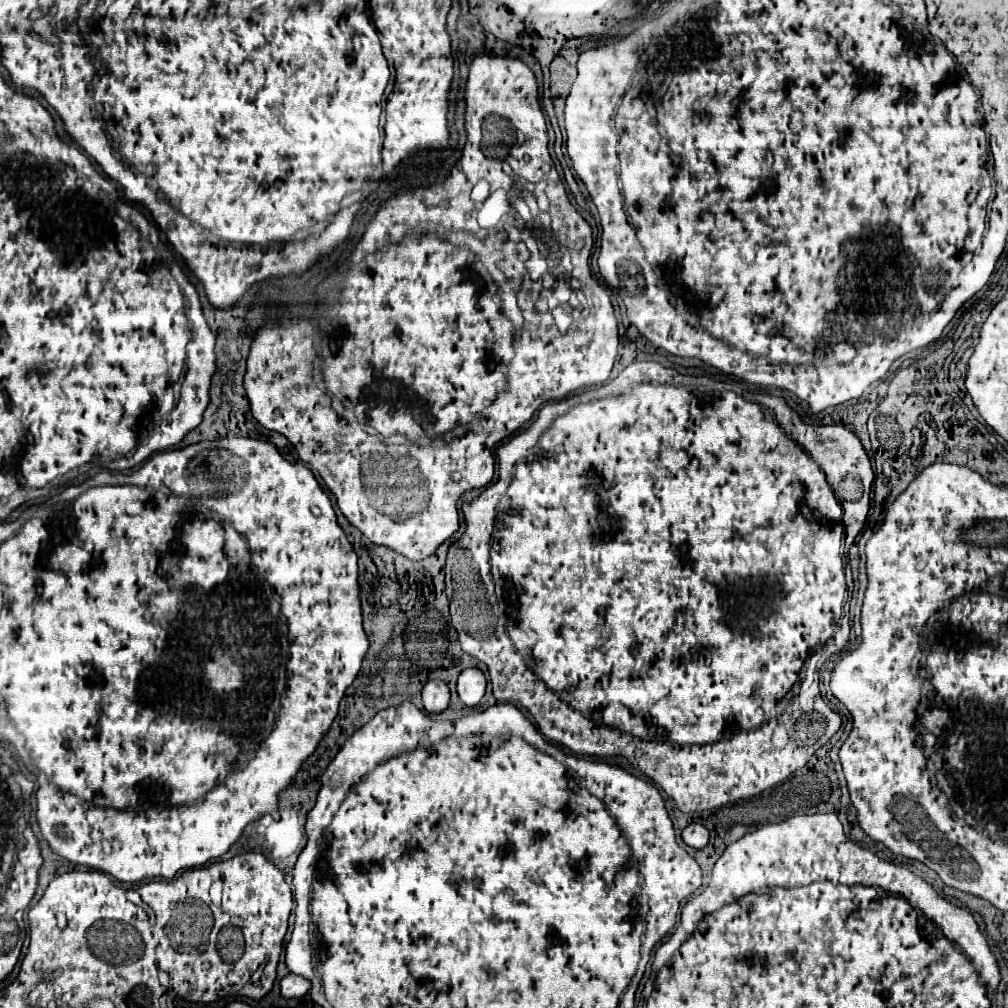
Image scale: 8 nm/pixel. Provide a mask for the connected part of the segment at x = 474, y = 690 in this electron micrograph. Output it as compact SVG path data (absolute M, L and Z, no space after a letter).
M468 667L458 677L458 695L466 707L476 707L486 691L486 677L478 667Z

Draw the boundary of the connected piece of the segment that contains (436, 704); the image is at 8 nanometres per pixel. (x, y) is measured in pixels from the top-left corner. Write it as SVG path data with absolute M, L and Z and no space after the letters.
M432 679L422 689L422 703L424 709L432 715L442 713L450 705L450 691L442 679Z

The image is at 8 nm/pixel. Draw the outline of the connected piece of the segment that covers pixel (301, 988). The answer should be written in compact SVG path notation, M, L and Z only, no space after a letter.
M288 973L282 981L280 981L280 995L290 999L290 997L302 997L310 991L310 981L300 977L300 975L294 975L294 973Z

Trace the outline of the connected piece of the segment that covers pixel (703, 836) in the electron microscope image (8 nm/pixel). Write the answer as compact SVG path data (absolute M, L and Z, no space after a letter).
M690 823L684 831L682 831L682 839L686 845L694 847L694 849L702 849L708 845L708 839L710 839L710 831L700 825L700 823Z

